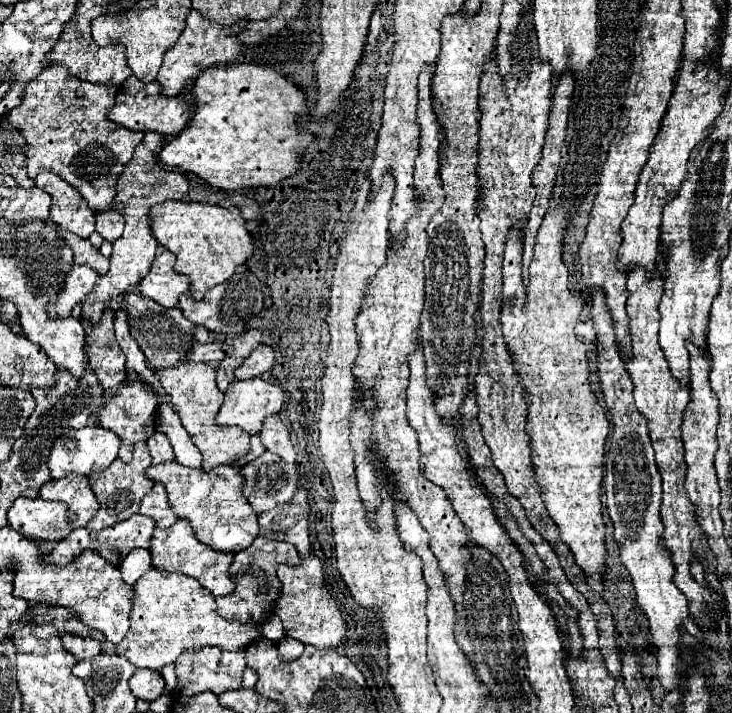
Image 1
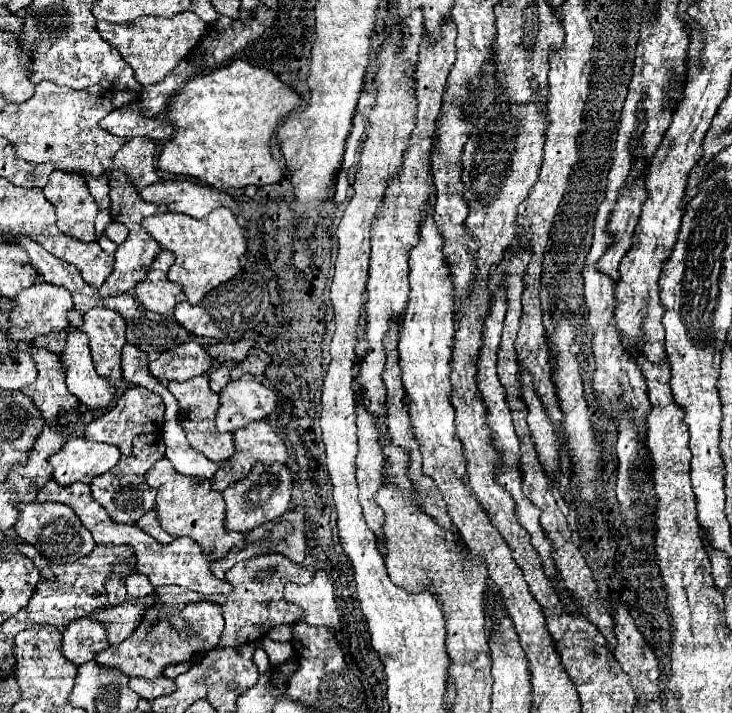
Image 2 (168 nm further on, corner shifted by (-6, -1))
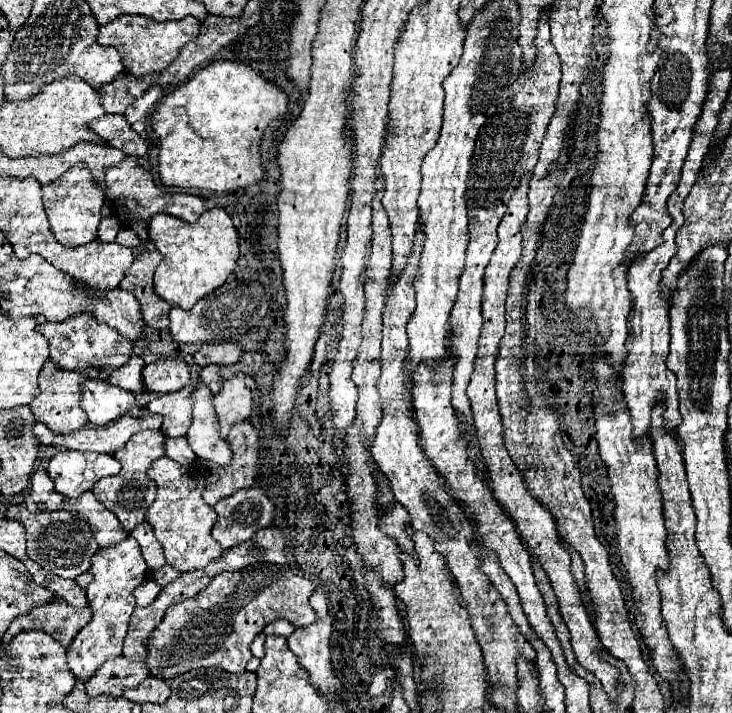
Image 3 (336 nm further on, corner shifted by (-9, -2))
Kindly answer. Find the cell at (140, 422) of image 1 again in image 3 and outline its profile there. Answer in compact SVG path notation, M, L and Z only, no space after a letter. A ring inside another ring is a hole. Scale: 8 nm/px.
M141 407L141 415L139 417L131 417L131 415L123 415L117 421L105 425L105 427L93 427L93 429L79 429L67 435L57 435L53 433L45 423L35 421L35 435L43 445L57 445L57 447L65 447L65 449L77 449L77 451L99 451L99 453L117 453L119 449L125 447L125 443L131 439L131 435L143 431L143 429L161 429L163 417L149 413L147 407Z

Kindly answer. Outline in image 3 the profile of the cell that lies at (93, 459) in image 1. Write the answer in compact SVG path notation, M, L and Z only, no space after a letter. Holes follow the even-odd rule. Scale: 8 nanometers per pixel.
M61 449L59 453L55 453L49 461L47 473L55 483L55 489L65 495L65 497L79 497L83 491L89 491L101 477L107 475L115 475L117 471L121 471L121 463L107 453L85 453L85 451L71 451L71 449Z

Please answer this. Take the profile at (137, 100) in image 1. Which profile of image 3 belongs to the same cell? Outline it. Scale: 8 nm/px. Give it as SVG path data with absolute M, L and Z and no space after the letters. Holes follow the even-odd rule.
M105 115L97 121L91 121L89 127L97 135L101 135L109 147L117 147L125 155L143 157L147 155L147 147L151 145L151 141L143 139L139 133L135 133L129 127L129 121L125 119L125 115Z

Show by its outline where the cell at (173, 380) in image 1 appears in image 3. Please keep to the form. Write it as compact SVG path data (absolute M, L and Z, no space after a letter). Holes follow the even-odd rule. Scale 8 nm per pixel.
M197 381L191 393L193 423L187 431L187 441L193 453L201 459L213 461L217 465L227 465L231 461L231 449L219 435L219 421L213 409L213 393L205 381Z

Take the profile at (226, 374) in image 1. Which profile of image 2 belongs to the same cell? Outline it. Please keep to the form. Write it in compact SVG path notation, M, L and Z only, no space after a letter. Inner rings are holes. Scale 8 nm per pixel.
M222 364L222 366L214 368L208 378L210 378L210 388L214 392L220 392L230 382L230 366L228 364Z

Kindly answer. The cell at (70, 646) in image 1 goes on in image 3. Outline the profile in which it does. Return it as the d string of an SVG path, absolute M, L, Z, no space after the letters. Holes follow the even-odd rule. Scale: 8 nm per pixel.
M131 535L115 547L99 549L93 555L91 563L93 565L89 571L93 573L93 581L87 585L87 599L93 609L93 617L67 647L67 665L79 681L89 679L95 673L97 665L101 665L101 661L121 653L129 617L135 609L133 589L147 579L147 563L141 555L139 543Z

